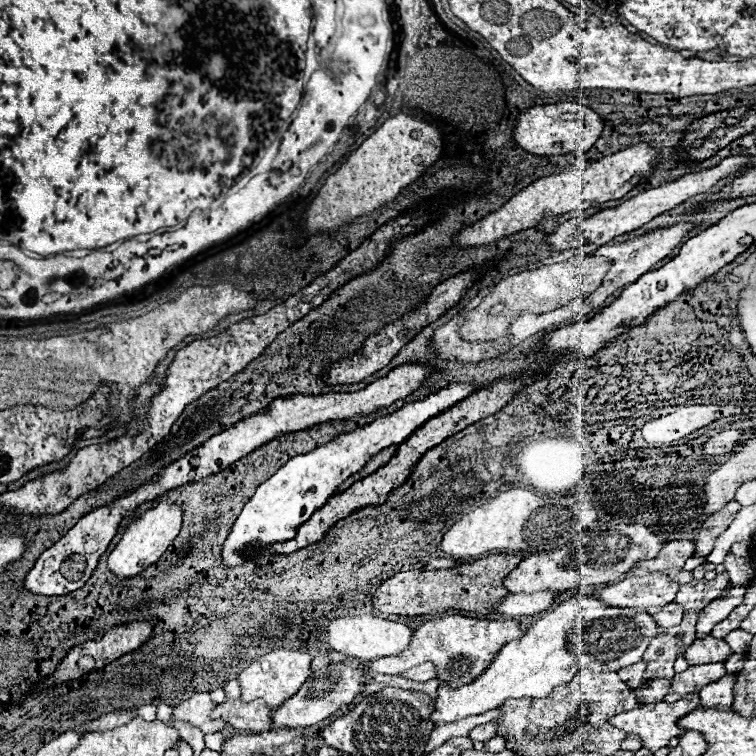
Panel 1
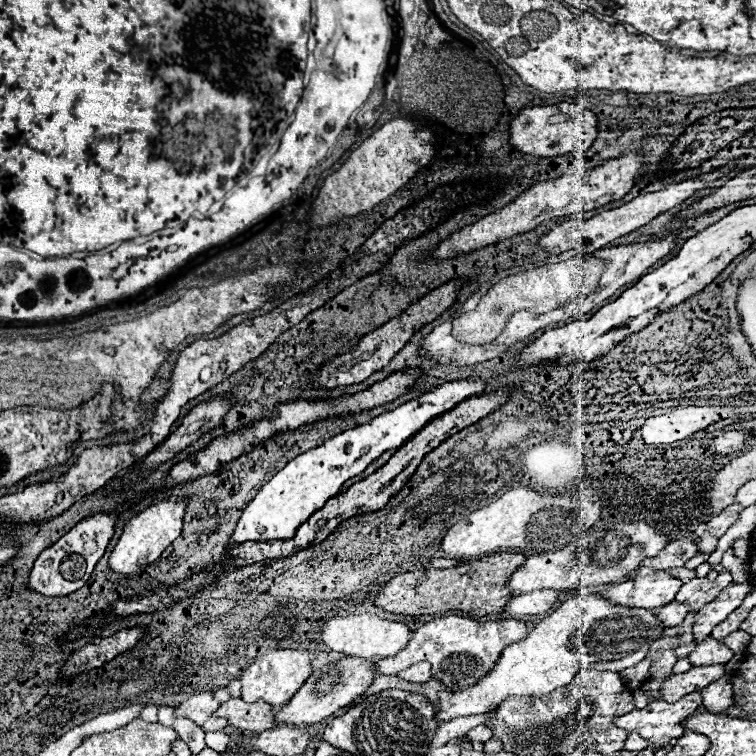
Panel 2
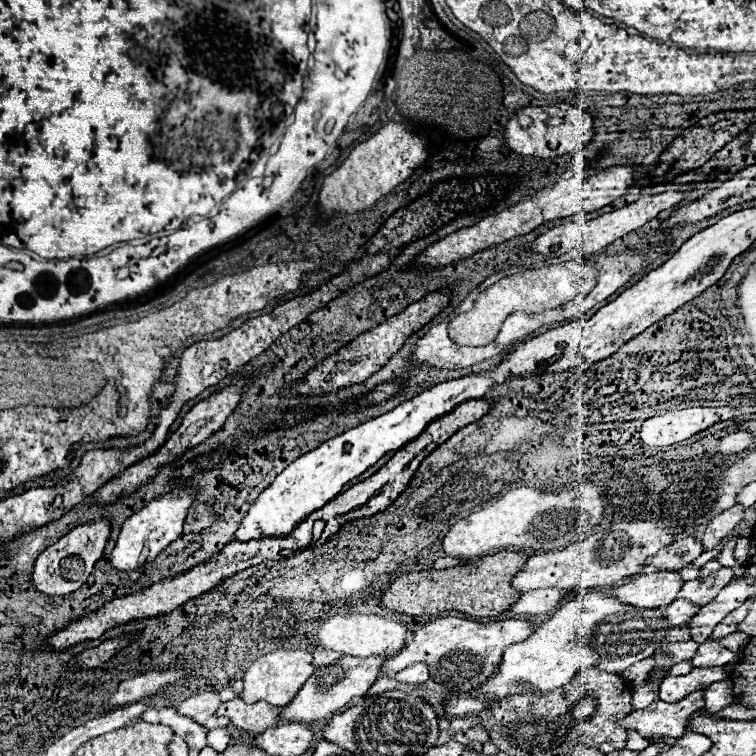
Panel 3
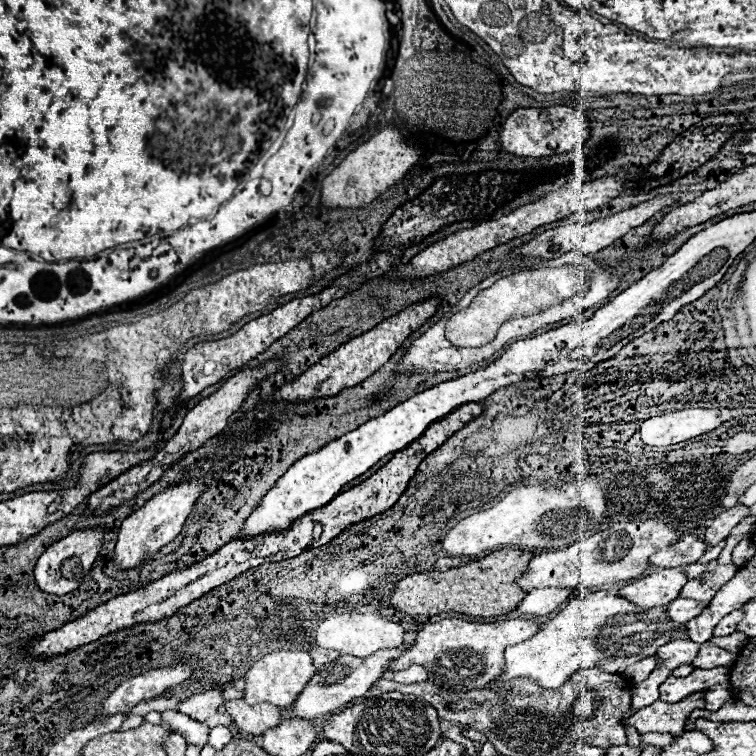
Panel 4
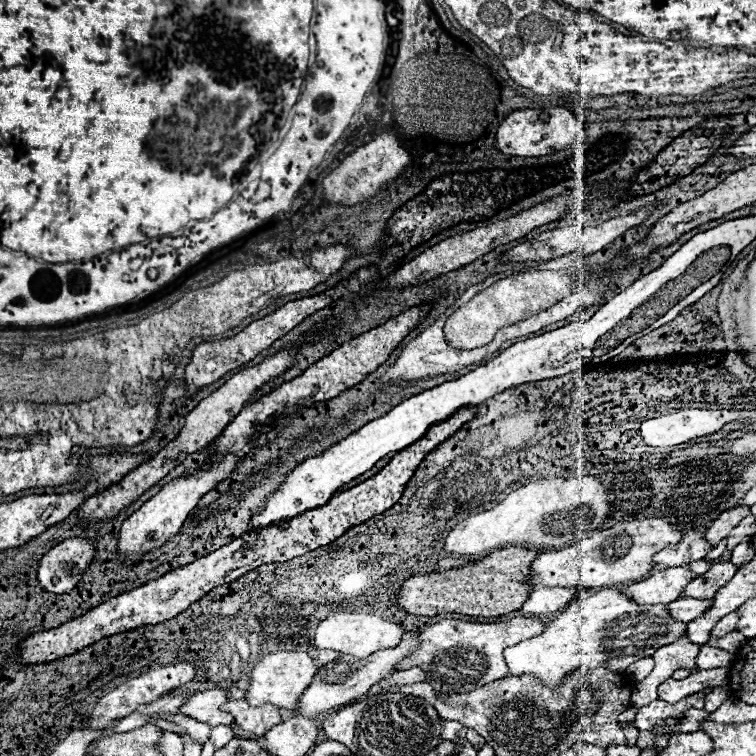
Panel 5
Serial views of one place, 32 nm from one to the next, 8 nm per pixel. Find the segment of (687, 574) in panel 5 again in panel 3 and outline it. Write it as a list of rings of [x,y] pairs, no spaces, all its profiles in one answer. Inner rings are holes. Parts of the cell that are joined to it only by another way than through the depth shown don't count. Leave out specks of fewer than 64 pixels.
[[[660,570],[652,574],[634,576],[630,582],[612,588],[608,596],[624,604],[632,604],[636,608],[654,610],[654,608],[664,608],[672,600],[676,600],[676,594],[680,592],[682,584],[684,580],[678,574],[670,570]]]

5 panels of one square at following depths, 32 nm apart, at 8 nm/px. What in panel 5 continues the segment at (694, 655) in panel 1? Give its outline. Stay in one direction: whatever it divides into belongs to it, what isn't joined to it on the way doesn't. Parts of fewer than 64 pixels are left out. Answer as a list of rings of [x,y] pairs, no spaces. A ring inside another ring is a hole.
[[[708,644],[700,646],[700,654],[696,658],[696,668],[728,668],[734,660],[734,654],[720,650],[720,648],[712,648]]]

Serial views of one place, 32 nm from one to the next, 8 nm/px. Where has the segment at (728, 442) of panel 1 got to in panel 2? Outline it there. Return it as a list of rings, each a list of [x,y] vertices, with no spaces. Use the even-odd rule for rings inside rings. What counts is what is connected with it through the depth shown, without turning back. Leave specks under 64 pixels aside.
[[[730,430],[730,432],[724,432],[720,436],[716,436],[712,440],[712,444],[708,446],[710,452],[718,452],[718,454],[732,454],[732,452],[738,452],[746,446],[748,442],[748,436],[742,432],[742,430]]]

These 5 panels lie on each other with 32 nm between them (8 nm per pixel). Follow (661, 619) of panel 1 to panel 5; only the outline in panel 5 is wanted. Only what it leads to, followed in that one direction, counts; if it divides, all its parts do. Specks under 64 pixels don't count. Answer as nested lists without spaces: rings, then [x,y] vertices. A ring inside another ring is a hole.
[[[682,596],[676,602],[668,604],[668,612],[672,614],[672,618],[678,618],[678,622],[690,622],[700,614],[704,614],[708,606],[712,606],[712,600],[696,600],[696,598]]]

